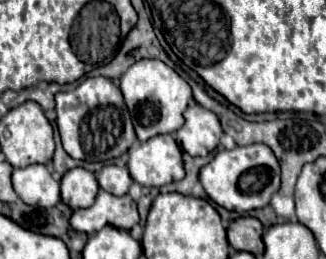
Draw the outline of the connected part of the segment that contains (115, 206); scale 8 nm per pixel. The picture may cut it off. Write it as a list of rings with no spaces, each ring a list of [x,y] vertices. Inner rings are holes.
[[[99,191],[95,203],[89,209],[73,211],[69,223],[75,231],[87,235],[101,231],[105,225],[113,225],[129,231],[135,223],[139,223],[139,213],[137,213],[137,205],[129,195],[115,197],[109,195],[107,191]]]

